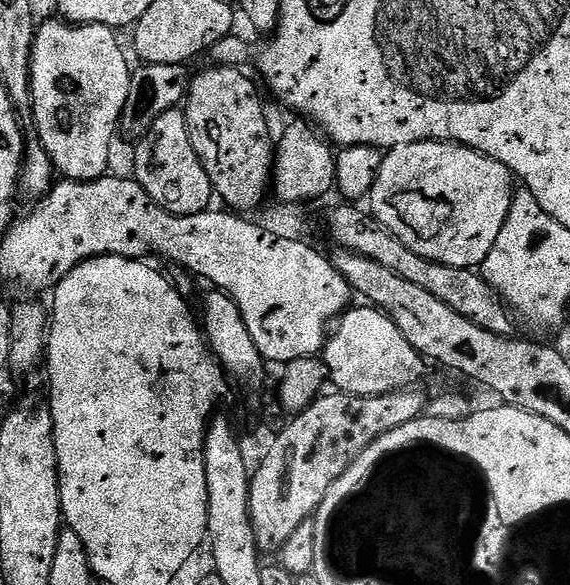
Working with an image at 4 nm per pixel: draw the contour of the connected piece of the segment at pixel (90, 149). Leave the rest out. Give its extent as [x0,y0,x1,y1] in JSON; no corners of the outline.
[29,20,132,182]

